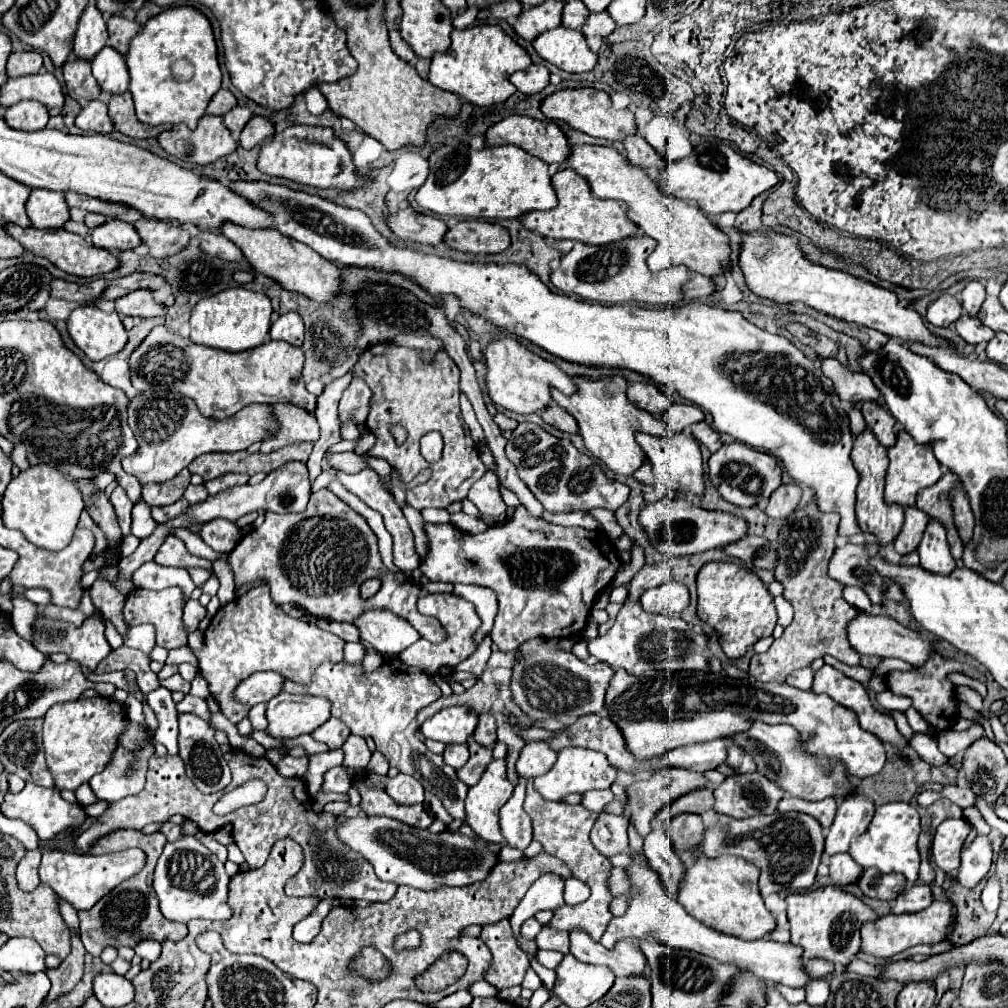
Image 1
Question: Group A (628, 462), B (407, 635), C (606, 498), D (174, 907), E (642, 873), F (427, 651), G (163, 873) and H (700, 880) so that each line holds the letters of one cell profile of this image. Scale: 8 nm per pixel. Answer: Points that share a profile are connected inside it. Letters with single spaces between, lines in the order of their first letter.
A
B
C
D G
E
F
H

